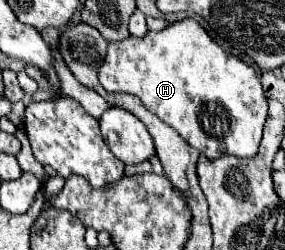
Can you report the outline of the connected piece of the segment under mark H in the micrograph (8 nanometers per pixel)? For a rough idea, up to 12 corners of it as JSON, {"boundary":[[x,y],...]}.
{"boundary":[[193,18],[109,44],[137,96],[209,160],[257,154],[267,98]]}

